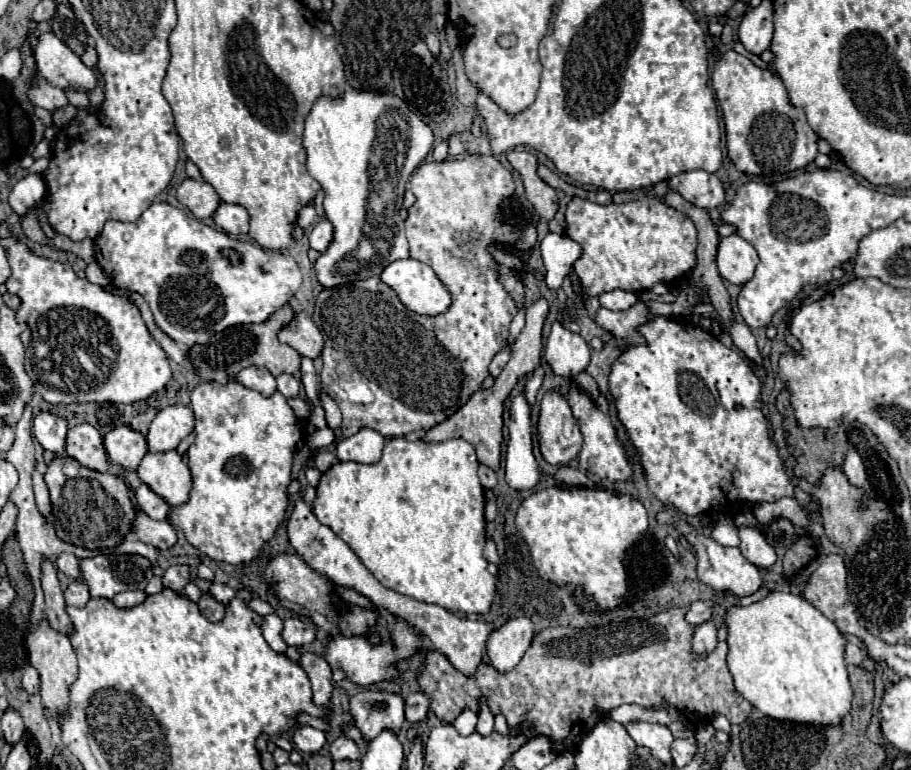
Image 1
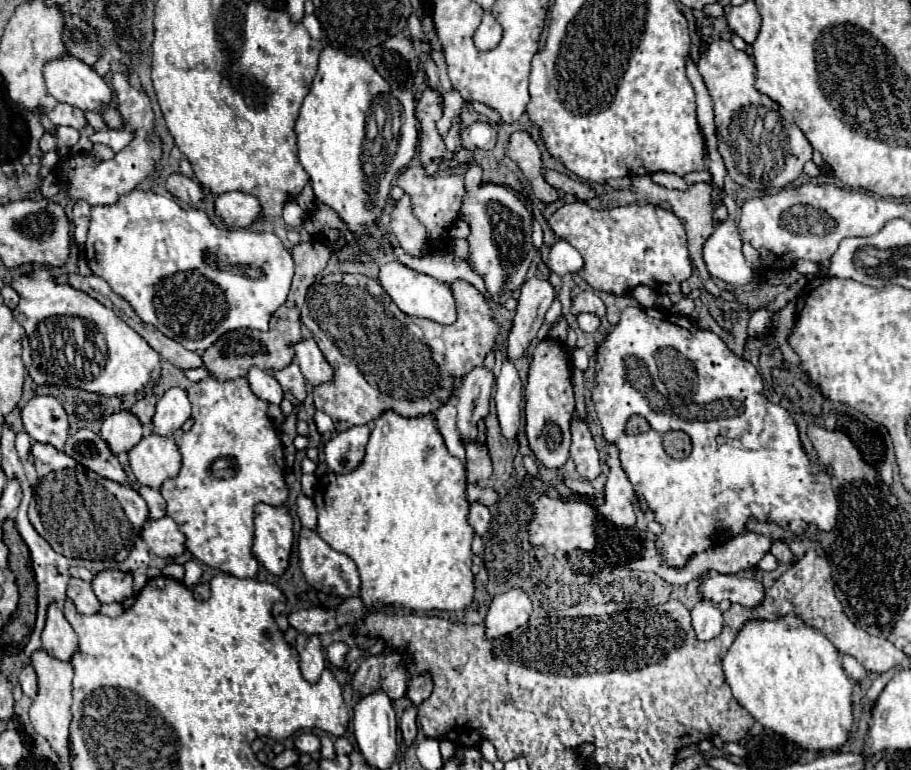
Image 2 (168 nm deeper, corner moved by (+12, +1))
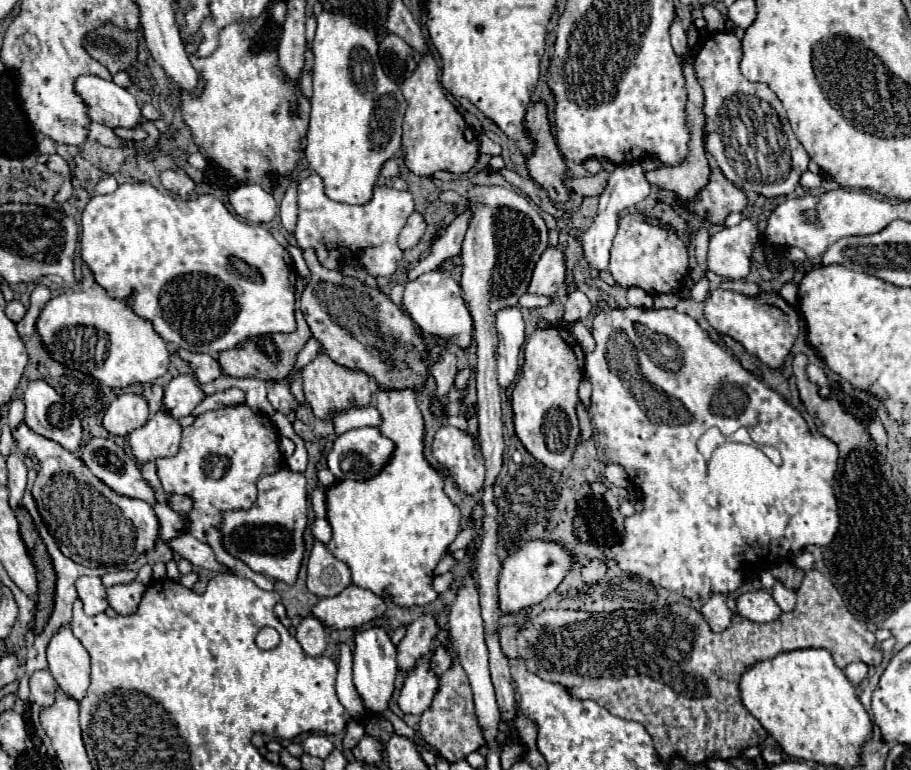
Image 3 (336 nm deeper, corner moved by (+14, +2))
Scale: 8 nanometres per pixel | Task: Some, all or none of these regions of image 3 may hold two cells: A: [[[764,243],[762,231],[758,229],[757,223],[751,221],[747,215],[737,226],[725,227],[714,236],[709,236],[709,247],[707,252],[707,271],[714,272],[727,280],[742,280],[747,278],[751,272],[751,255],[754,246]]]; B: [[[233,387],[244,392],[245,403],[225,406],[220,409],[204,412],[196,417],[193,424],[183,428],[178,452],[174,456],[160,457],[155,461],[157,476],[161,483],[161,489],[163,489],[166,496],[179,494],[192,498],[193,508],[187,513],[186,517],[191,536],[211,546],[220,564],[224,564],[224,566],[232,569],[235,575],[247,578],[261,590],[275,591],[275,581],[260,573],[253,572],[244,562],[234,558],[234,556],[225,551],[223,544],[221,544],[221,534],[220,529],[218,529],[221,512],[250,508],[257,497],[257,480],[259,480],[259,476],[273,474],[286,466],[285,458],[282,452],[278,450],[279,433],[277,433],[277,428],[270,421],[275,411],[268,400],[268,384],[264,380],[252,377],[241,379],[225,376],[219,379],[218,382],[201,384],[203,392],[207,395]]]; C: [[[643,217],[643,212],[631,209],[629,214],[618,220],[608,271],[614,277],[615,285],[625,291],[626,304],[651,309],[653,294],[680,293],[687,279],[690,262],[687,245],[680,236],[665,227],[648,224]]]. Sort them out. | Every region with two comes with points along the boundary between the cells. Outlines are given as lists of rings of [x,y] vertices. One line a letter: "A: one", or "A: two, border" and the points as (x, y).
A: one
B: two, border (245, 402), (250, 408), (269, 418)
C: two, border (625, 291), (629, 287), (641, 287), (652, 295)

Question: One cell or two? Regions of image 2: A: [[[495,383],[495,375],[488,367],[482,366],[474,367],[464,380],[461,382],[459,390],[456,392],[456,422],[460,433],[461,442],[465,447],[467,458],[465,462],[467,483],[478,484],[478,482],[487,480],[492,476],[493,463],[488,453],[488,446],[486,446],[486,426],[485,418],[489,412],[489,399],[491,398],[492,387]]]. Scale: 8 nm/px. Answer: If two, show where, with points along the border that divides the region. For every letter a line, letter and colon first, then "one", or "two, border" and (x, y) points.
A: two, border (484, 418), (476, 423), (475, 438), (463, 442)

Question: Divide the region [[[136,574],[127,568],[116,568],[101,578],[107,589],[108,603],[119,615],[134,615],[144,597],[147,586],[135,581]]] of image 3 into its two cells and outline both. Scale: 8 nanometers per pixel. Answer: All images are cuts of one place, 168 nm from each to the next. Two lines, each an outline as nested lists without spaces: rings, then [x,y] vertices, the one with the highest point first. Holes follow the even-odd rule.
[[[127,568],[111,569],[108,574],[102,576],[102,583],[107,588],[111,586],[119,586],[119,584],[129,584],[135,582],[137,572],[131,571]]]
[[[140,582],[119,584],[107,588],[108,603],[119,615],[134,615],[138,611],[147,586]]]

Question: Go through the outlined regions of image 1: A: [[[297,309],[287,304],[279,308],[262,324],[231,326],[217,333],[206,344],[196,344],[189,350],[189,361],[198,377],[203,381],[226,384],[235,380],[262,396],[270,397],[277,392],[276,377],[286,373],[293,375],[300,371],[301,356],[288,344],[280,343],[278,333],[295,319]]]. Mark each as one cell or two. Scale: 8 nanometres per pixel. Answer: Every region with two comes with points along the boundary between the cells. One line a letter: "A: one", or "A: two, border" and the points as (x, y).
A: two, border (275, 377), (263, 366), (248, 365), (236, 376), (237, 380)

